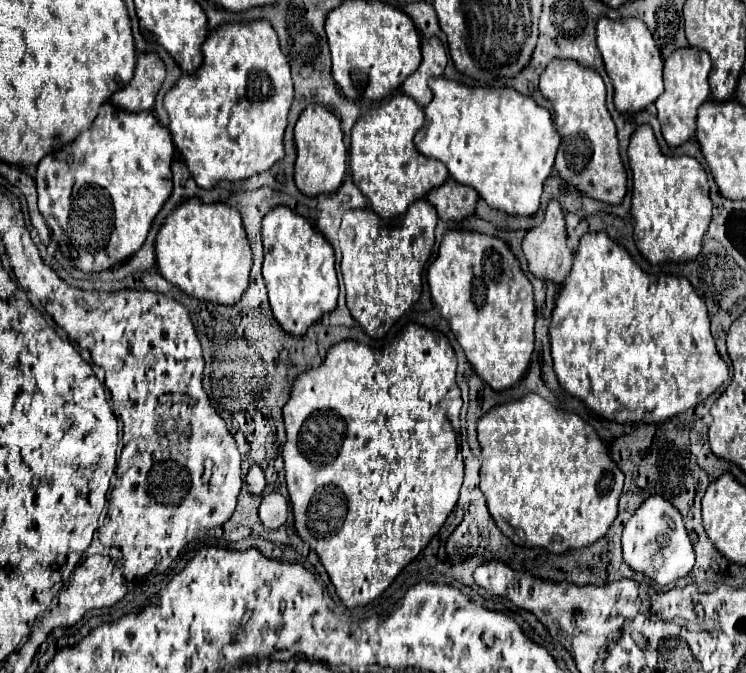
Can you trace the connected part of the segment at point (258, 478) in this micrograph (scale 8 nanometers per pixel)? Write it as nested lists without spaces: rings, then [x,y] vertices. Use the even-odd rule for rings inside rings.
[[[252,466],[248,476],[246,476],[246,482],[248,482],[248,488],[252,494],[262,494],[262,490],[266,488],[264,484],[264,472],[258,468],[258,466]]]

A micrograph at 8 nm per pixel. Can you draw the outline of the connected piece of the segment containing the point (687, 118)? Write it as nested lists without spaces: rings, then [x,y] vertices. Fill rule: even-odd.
[[[680,48],[672,52],[670,58],[664,62],[664,94],[656,100],[658,108],[658,120],[662,124],[662,136],[668,142],[668,146],[680,146],[688,142],[696,132],[696,112],[698,106],[704,104],[710,96],[708,86],[708,72],[712,68],[710,56],[704,50],[698,48]]]

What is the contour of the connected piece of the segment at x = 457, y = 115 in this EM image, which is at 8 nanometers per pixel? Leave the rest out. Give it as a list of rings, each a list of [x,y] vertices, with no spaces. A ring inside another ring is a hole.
[[[432,78],[434,100],[424,108],[426,122],[416,134],[416,148],[442,160],[450,176],[476,188],[494,210],[532,216],[540,208],[544,180],[552,174],[560,136],[550,112],[512,88],[466,88],[448,78]]]

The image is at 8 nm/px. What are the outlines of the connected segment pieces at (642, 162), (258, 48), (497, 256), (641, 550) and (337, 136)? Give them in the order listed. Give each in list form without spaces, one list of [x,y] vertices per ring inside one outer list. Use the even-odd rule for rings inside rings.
[[[640,126],[630,140],[628,148],[632,168],[632,216],[634,216],[634,242],[640,254],[650,264],[660,262],[692,262],[702,250],[702,236],[712,220],[710,184],[704,168],[690,156],[664,156],[654,138],[652,126]]]
[[[268,20],[224,24],[216,28],[202,48],[204,64],[194,74],[182,74],[166,92],[164,106],[170,116],[170,132],[182,152],[188,170],[200,188],[214,188],[222,180],[246,180],[272,168],[284,156],[284,130],[294,100],[290,62],[280,50],[278,36]]]
[[[450,230],[440,244],[438,258],[428,268],[428,286],[434,304],[448,320],[474,372],[492,390],[504,390],[516,384],[526,374],[534,352],[534,296],[532,284],[520,270],[520,264],[508,244],[480,232]]]
[[[654,494],[648,500],[644,500],[638,512],[628,520],[622,534],[622,552],[624,552],[624,562],[632,570],[642,572],[644,576],[656,580],[662,586],[688,576],[694,566],[694,548],[684,528],[682,516],[660,494]]]
[[[312,104],[308,106],[294,128],[296,136],[296,166],[294,166],[294,182],[296,188],[306,196],[330,194],[336,192],[346,174],[348,150],[344,144],[344,132],[340,128],[340,120],[324,106]]]

